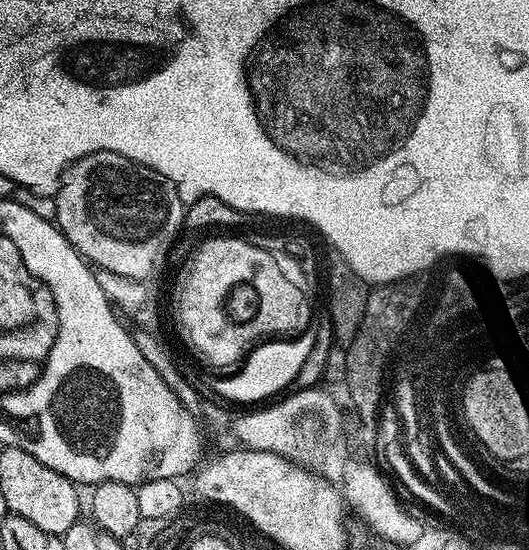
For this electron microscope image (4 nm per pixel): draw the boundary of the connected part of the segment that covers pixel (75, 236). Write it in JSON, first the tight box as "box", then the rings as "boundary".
{"box":[54,152,186,280],"boundary":[[[95,152],[65,168],[54,203],[55,223],[89,265],[131,280],[149,279],[148,275],[155,270],[156,264],[167,258],[180,227],[183,229],[186,224],[186,206],[178,198],[175,184],[162,174],[113,152]]]}

